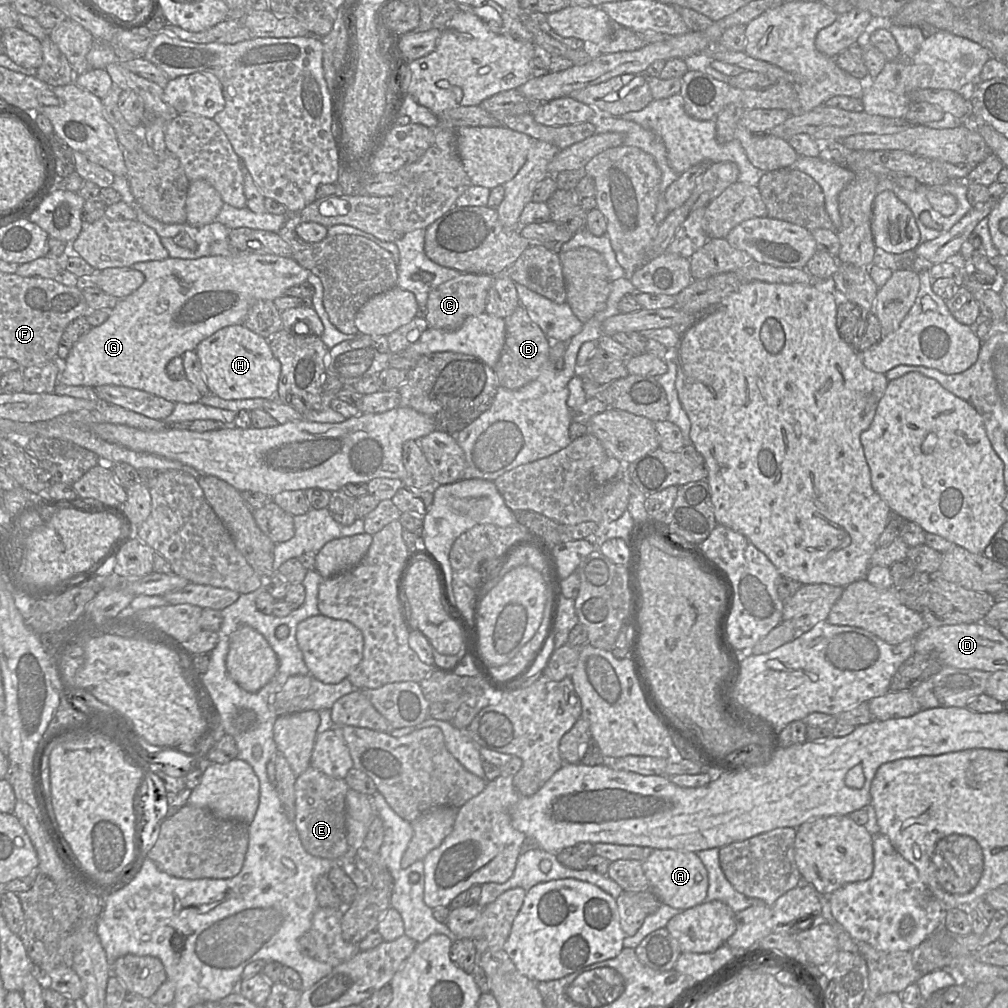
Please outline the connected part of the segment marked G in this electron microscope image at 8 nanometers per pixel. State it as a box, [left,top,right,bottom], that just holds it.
[58,252,311,403]

